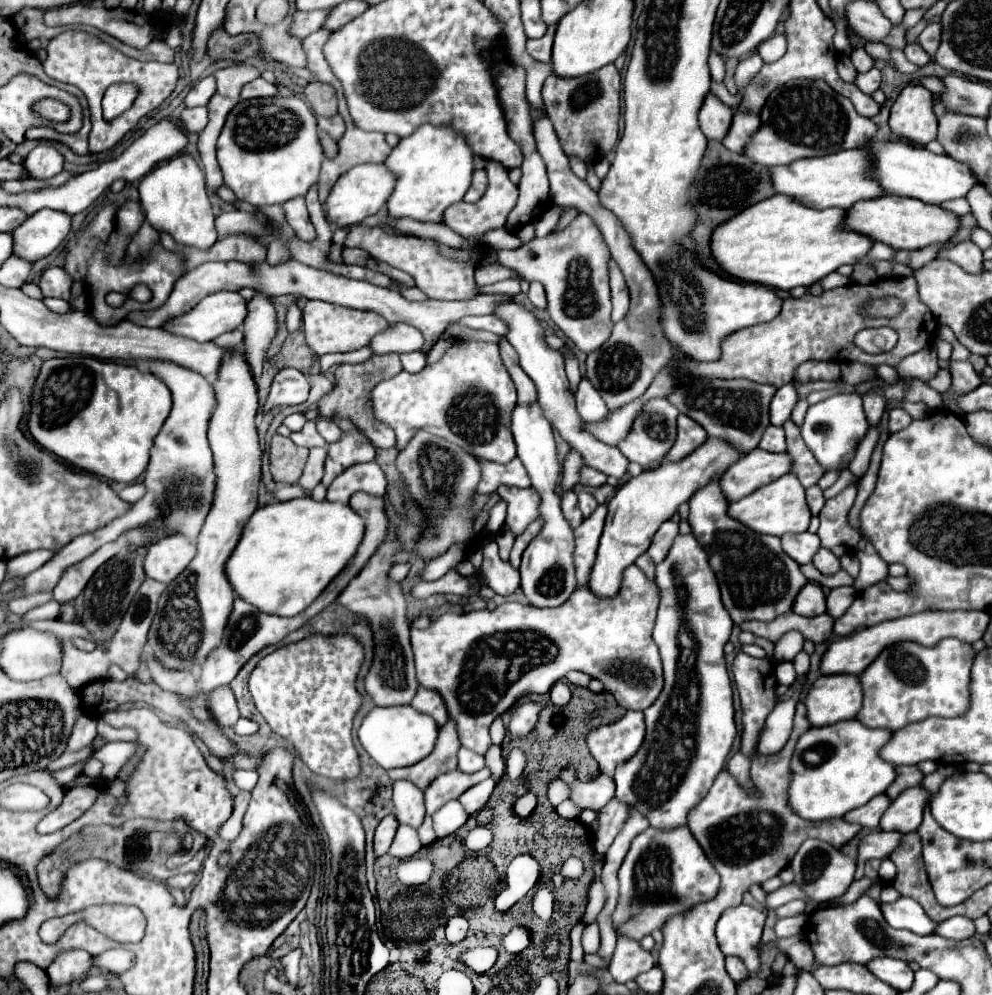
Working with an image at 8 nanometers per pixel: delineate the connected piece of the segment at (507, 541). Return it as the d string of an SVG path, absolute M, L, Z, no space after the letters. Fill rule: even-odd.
M508 526L502 528L502 532L496 536L496 542L500 546L500 556L502 560L508 560L508 554L510 554L510 548L514 544L514 534L508 530Z

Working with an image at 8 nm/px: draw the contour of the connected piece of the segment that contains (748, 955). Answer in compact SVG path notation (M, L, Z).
M740 904L722 914L716 926L716 938L724 956L738 956L746 968L756 974L762 970L762 956L758 952L766 912Z

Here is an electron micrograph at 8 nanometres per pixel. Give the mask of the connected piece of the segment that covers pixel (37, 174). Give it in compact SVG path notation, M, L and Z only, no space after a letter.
M38 144L24 160L24 168L28 178L32 180L48 180L62 172L64 158L50 144Z

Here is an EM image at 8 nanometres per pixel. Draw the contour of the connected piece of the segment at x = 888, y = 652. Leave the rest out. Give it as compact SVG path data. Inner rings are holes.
M942 638L932 648L926 648L922 644L914 642L898 642L890 648L882 650L878 658L858 676L864 692L864 704L856 716L858 722L862 722L868 728L886 728L886 730L898 730L906 724L926 720L930 716L942 716L942 718L954 718L966 712L968 708L968 682L970 682L970 666L976 652L970 644L960 642L958 638ZM894 650L906 650L910 656L914 656L920 666L924 668L924 678L920 682L904 682L900 680L888 666L888 658L894 654Z

